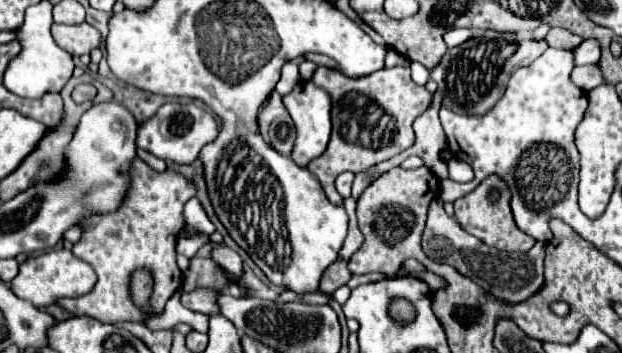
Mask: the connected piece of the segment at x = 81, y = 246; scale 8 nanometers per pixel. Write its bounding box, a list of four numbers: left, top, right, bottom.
[56,158,194,324]

